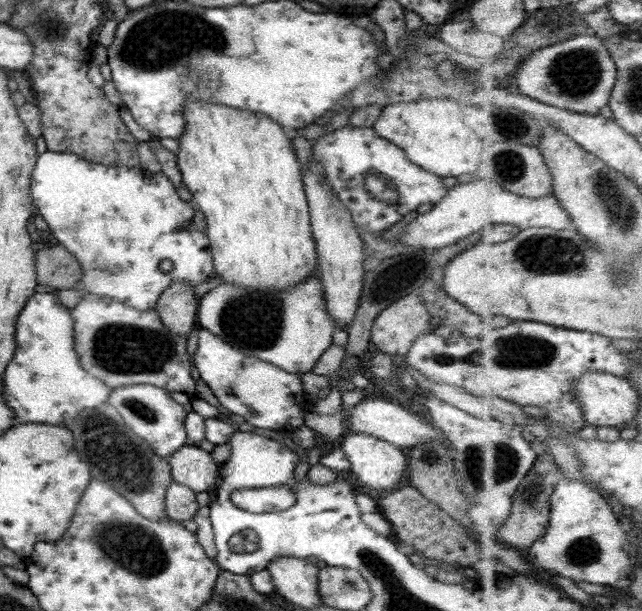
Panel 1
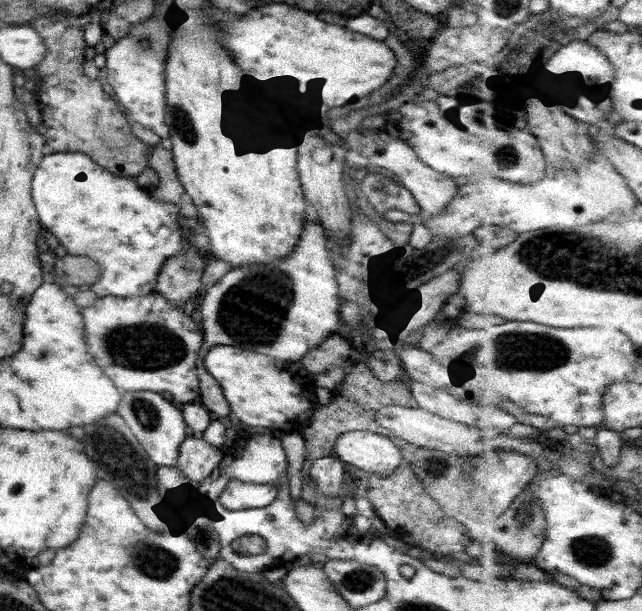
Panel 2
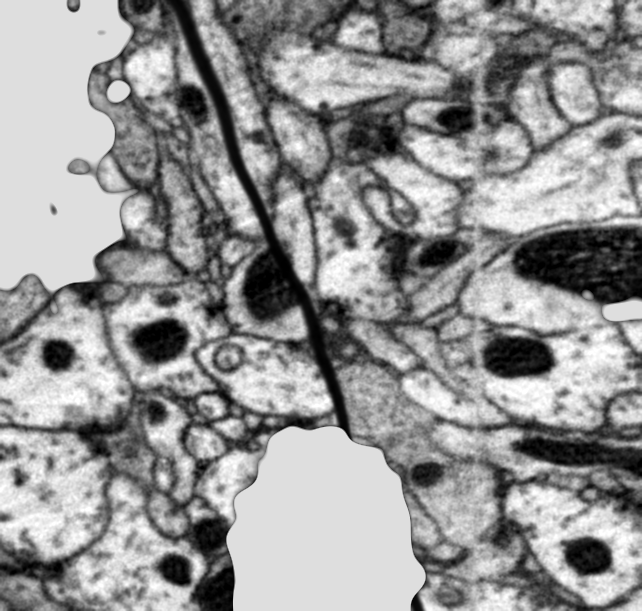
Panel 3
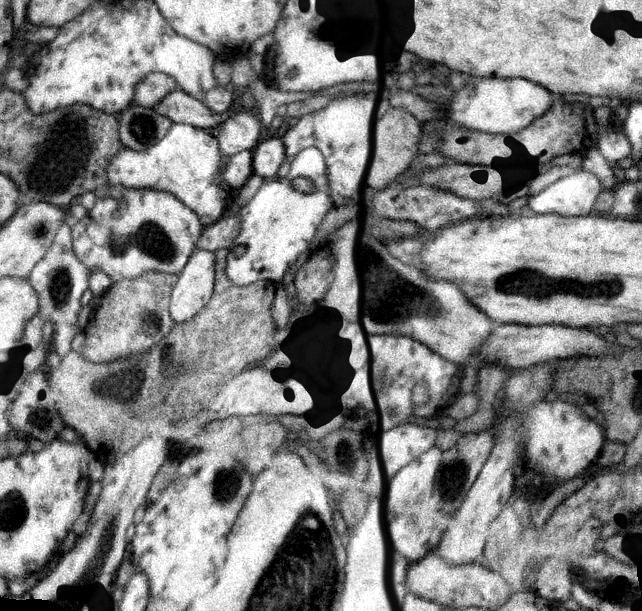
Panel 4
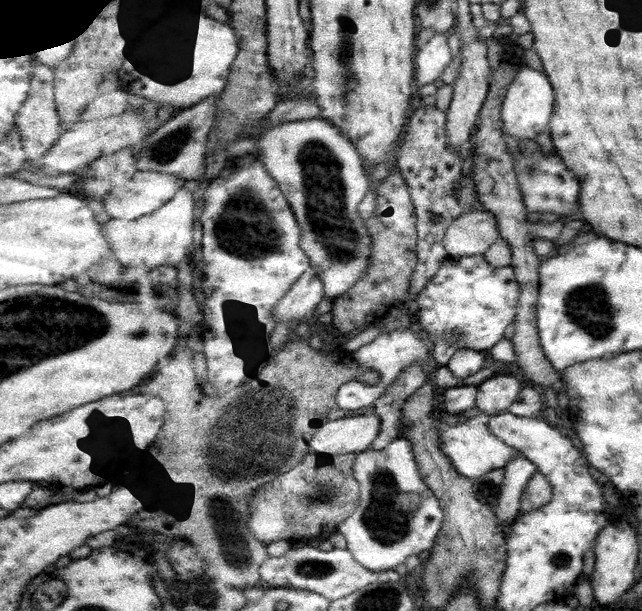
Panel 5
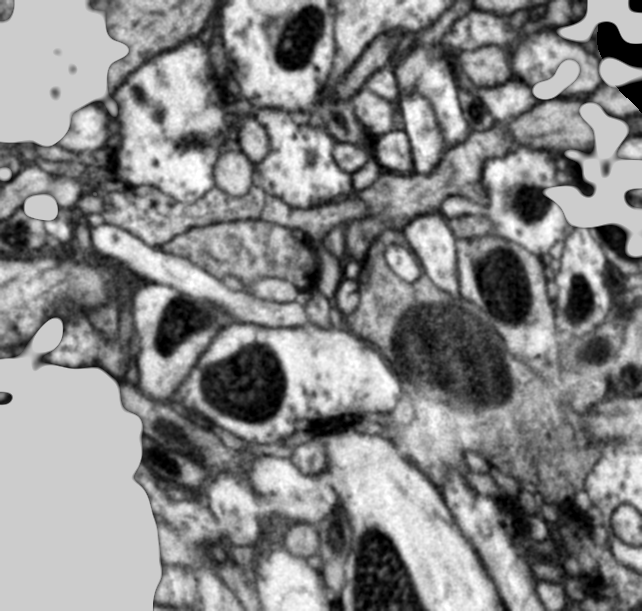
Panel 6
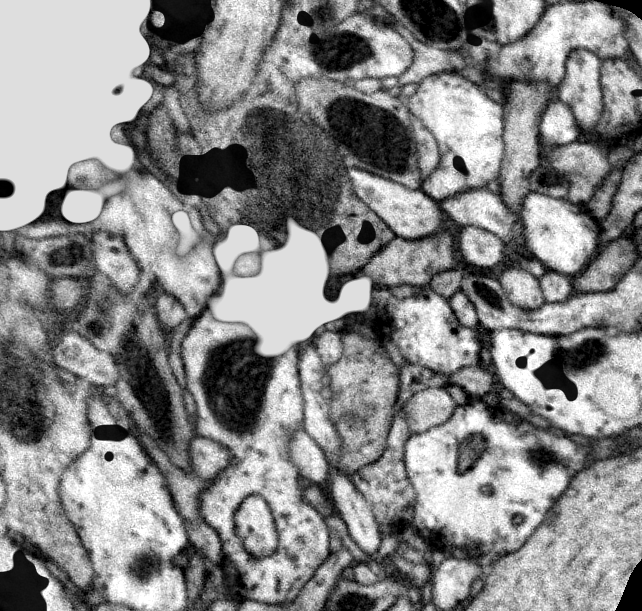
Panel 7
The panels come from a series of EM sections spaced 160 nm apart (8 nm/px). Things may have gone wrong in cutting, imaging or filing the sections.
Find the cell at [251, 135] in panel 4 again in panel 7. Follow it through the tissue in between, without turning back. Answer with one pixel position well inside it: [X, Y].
[524, 290]

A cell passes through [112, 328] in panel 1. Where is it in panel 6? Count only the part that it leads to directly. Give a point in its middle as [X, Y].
[300, 169]

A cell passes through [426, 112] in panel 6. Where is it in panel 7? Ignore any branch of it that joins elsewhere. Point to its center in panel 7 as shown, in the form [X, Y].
[481, 208]

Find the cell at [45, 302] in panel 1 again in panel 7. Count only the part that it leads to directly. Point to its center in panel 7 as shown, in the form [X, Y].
[592, 383]

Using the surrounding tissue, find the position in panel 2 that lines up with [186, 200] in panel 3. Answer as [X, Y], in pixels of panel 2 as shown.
[171, 206]

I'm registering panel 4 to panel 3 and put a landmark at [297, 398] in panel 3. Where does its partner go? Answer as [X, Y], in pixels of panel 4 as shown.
[250, 239]

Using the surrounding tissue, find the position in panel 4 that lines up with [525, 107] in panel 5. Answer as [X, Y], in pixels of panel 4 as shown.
[519, 107]

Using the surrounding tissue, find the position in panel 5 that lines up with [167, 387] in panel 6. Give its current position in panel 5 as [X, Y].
[259, 143]

